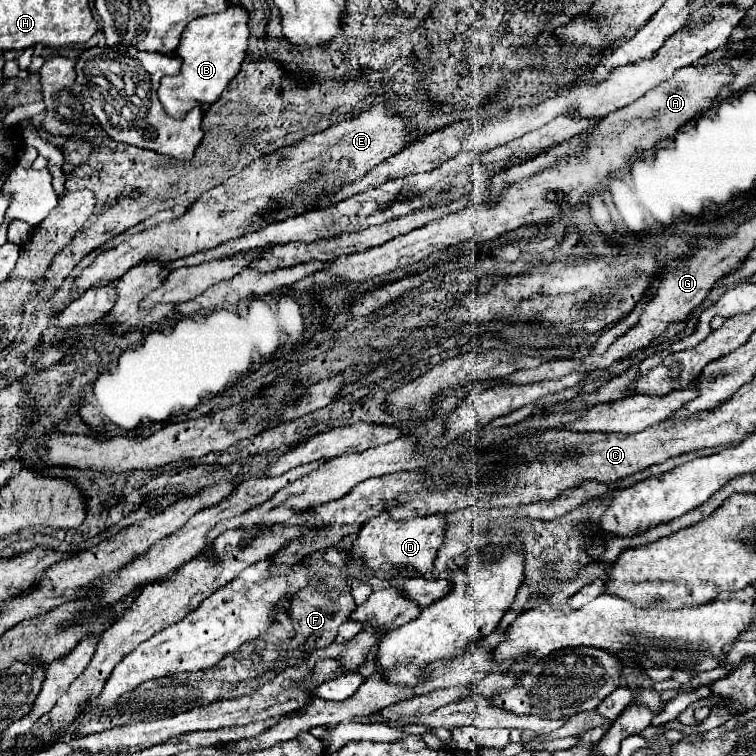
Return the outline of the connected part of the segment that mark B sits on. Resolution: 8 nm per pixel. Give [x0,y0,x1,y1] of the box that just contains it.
[158,5,248,119]

